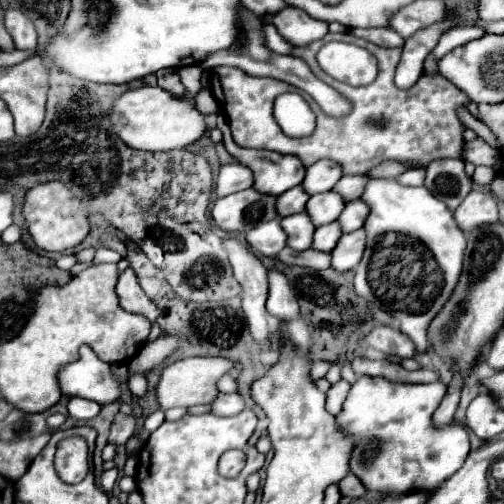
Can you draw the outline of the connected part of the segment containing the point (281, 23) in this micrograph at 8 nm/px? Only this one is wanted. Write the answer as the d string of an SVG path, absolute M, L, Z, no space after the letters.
M286 7L284 11L276 13L272 17L272 23L276 25L278 33L292 45L292 47L304 47L312 41L322 39L328 33L328 23L308 17L306 11L296 7Z

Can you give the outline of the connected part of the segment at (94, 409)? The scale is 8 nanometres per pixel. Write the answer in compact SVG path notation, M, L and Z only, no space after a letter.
M72 397L68 403L68 415L72 419L92 419L98 415L98 411L100 411L100 405L90 401L90 399Z

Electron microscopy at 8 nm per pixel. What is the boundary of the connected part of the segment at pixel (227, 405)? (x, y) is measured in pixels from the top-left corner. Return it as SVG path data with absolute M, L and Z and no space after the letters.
M218 393L218 399L214 399L214 403L210 405L210 413L218 415L218 417L226 417L226 415L236 415L244 409L244 399L238 393Z

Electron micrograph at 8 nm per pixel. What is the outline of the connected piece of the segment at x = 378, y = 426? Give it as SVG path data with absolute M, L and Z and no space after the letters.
M364 375L352 385L342 411L336 415L336 423L340 431L346 431L346 435L354 439L350 473L354 473L368 491L382 491L386 495L404 495L408 491L436 491L446 479L450 479L450 475L454 475L462 467L470 451L466 427L458 423L458 429L450 429L450 433L438 433L438 429L434 429L432 415L444 395L446 385L442 381L430 385L406 385L392 383L384 377Z

